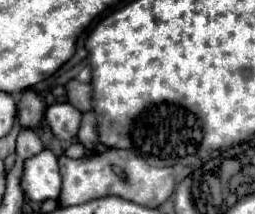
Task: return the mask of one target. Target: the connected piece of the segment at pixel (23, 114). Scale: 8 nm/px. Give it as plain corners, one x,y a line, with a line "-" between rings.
26,89
18,95
16,109
18,109
16,117
22,127
32,127
34,131
40,131
40,121
44,117
44,103
32,89

